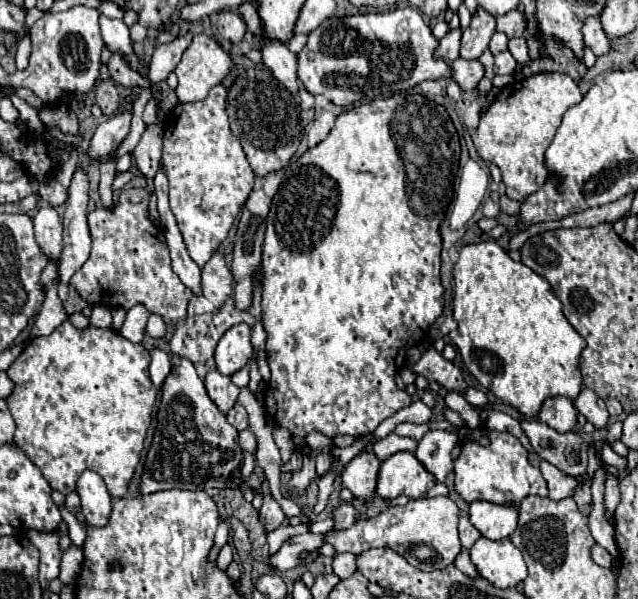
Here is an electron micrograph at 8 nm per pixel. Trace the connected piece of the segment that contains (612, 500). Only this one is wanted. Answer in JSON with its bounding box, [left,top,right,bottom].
[604,473,620,521]

